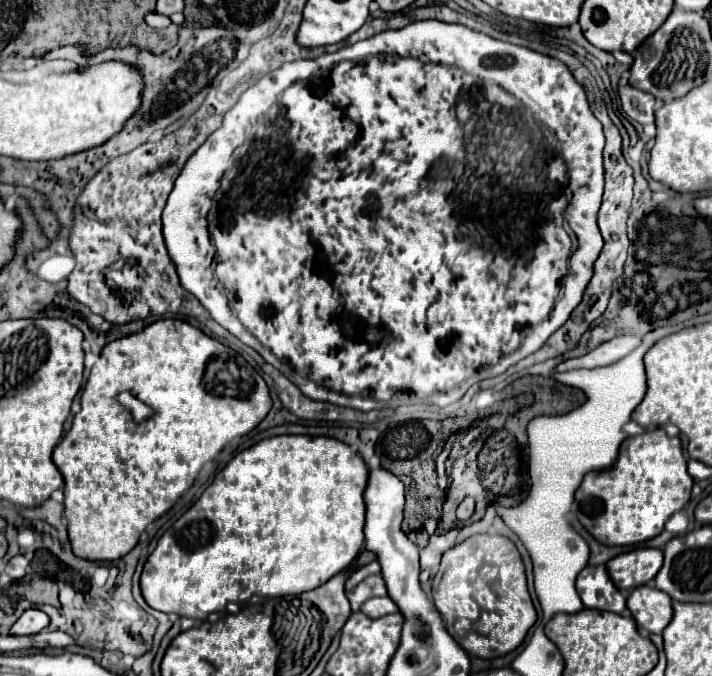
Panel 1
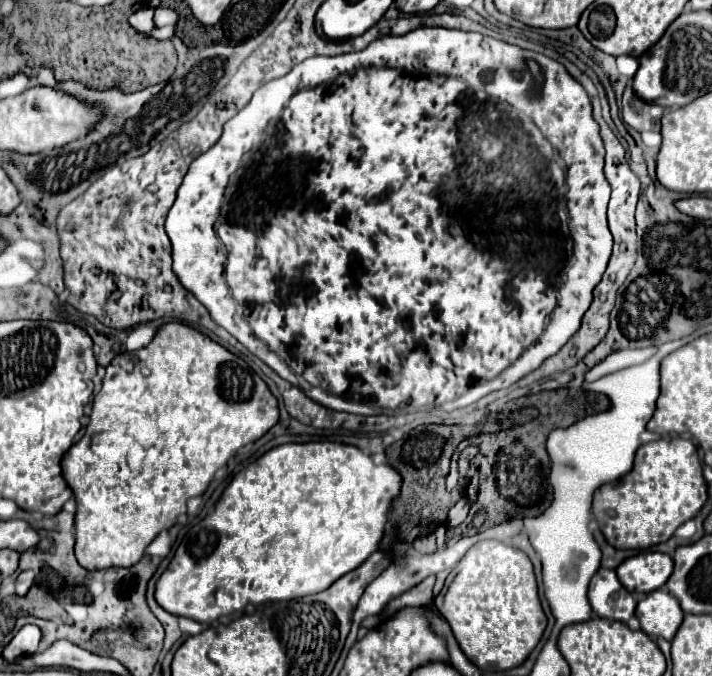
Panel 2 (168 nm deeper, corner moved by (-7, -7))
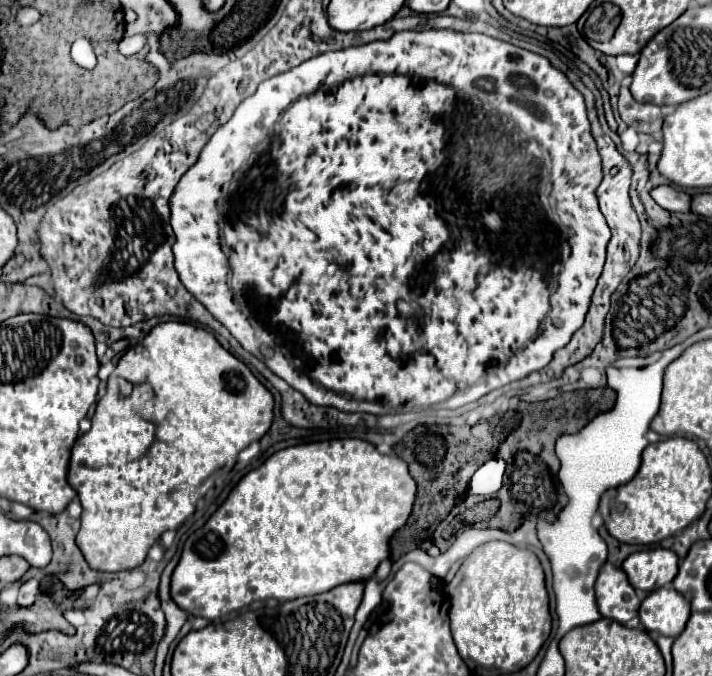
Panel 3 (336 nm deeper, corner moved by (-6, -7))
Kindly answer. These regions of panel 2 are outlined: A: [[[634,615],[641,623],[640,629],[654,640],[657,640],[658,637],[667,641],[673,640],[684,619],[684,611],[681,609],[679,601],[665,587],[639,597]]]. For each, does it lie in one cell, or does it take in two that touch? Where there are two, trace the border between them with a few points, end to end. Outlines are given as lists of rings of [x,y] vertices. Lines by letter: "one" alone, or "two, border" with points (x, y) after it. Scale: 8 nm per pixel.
A: one

